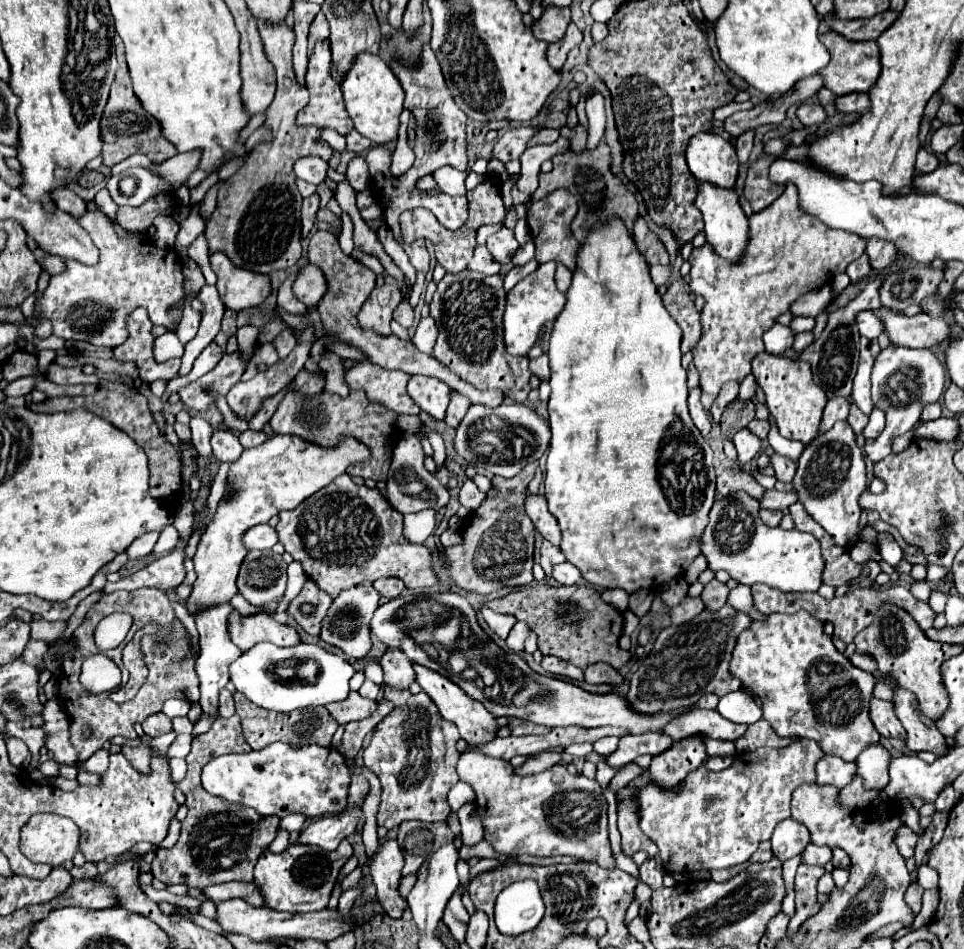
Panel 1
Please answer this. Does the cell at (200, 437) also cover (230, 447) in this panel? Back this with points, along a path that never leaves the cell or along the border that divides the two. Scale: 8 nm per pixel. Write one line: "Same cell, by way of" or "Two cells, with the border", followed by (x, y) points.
Two cells, with the border (214, 431), (210, 440), (210, 444), (212, 447), (212, 452), (215, 461)

